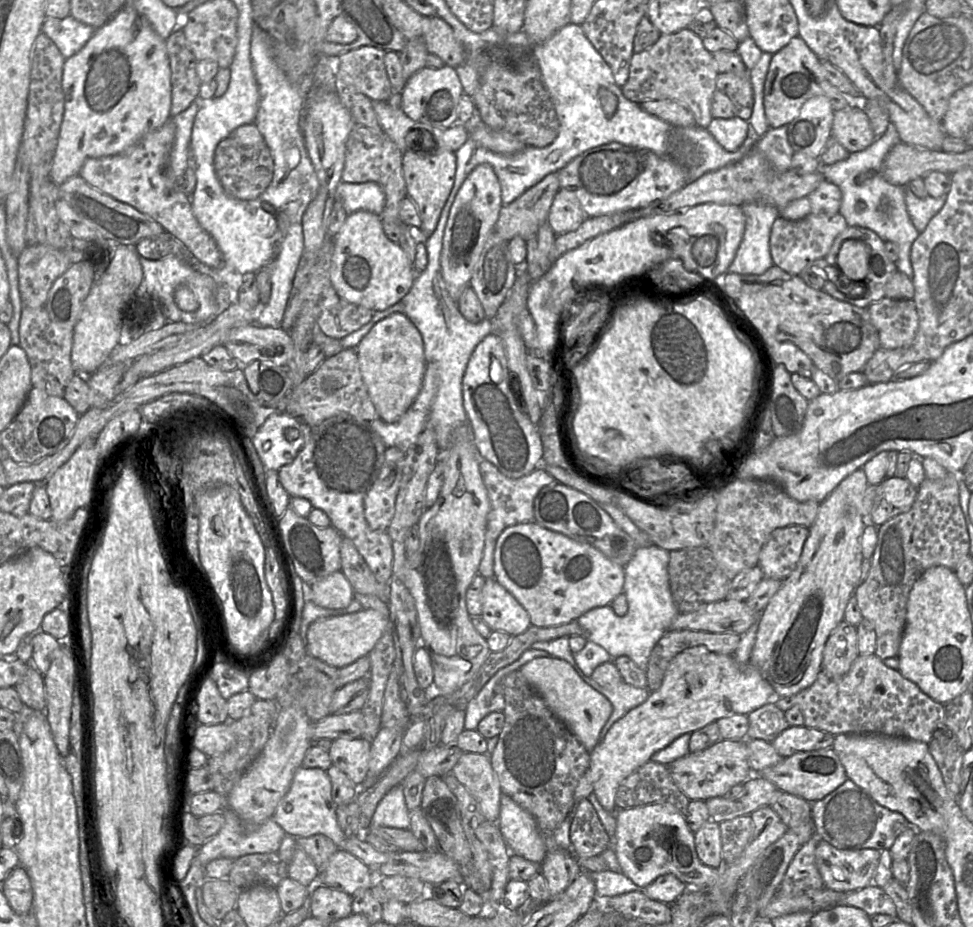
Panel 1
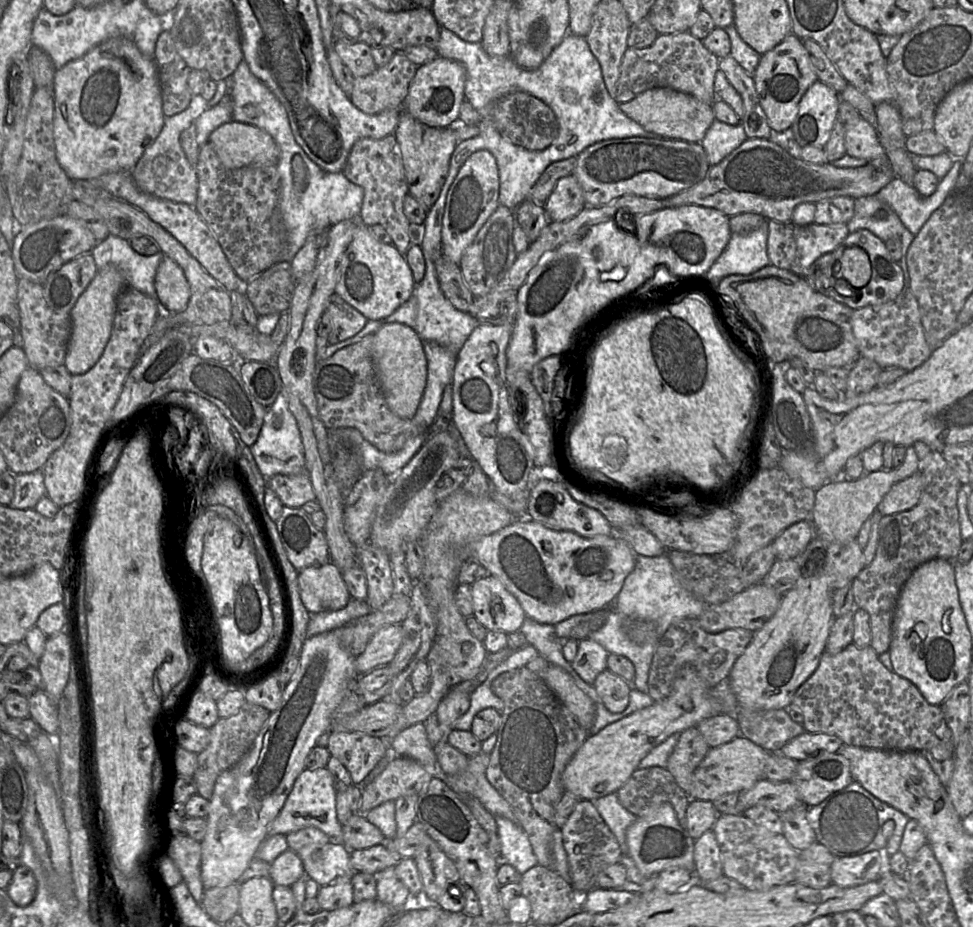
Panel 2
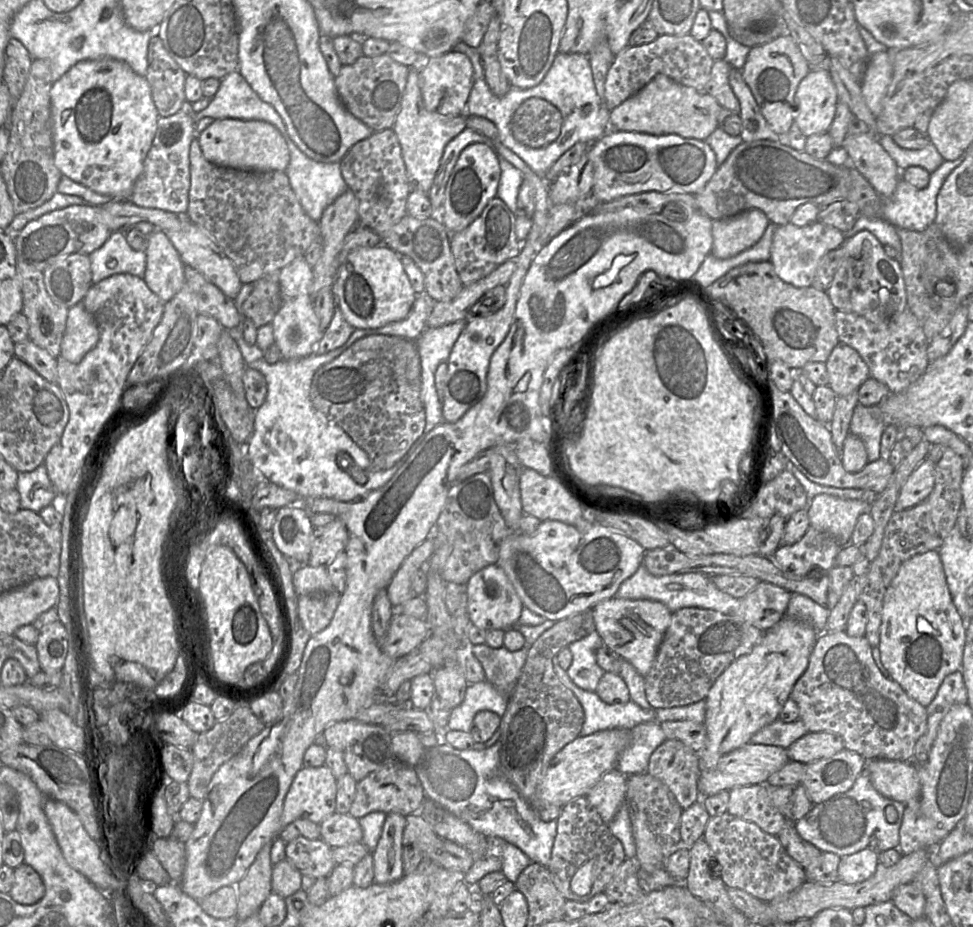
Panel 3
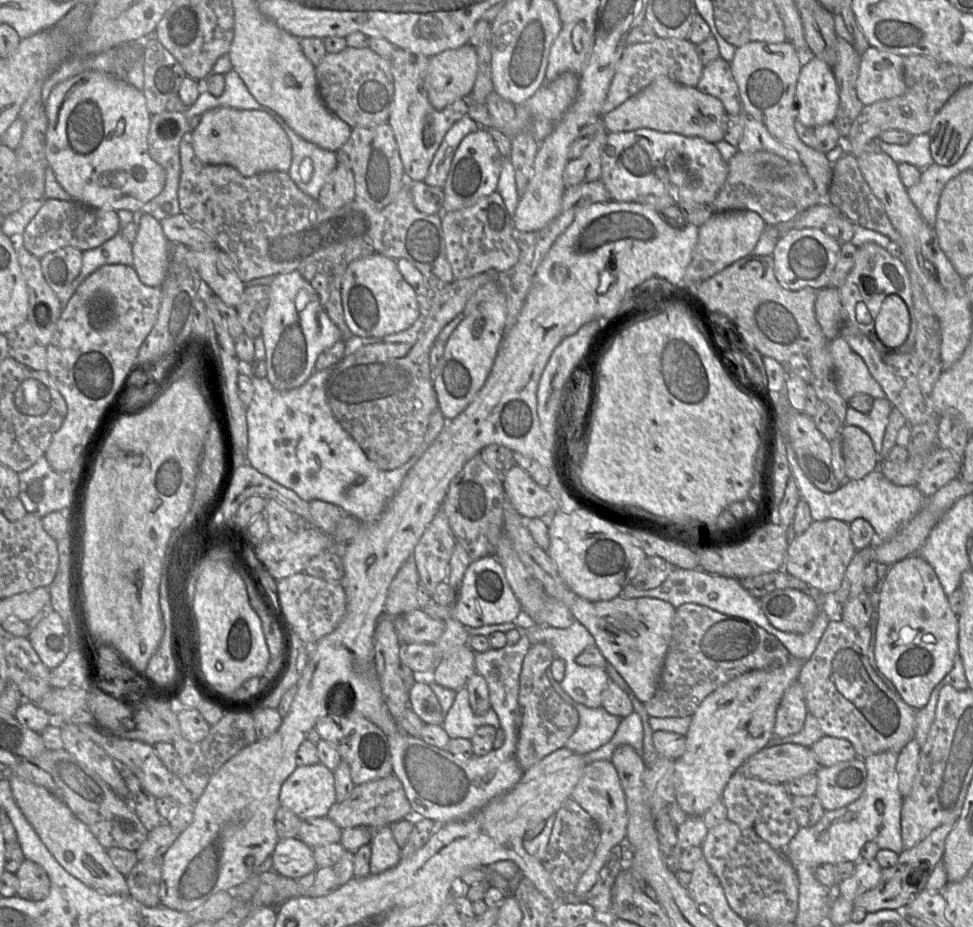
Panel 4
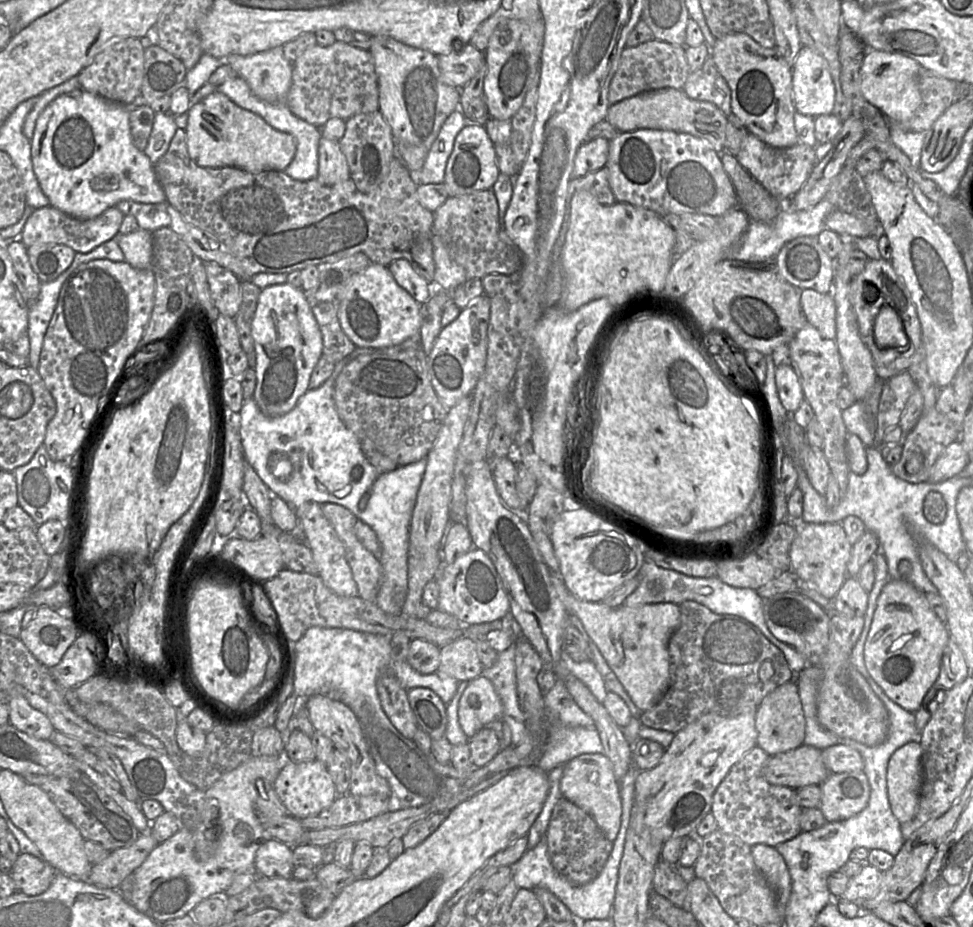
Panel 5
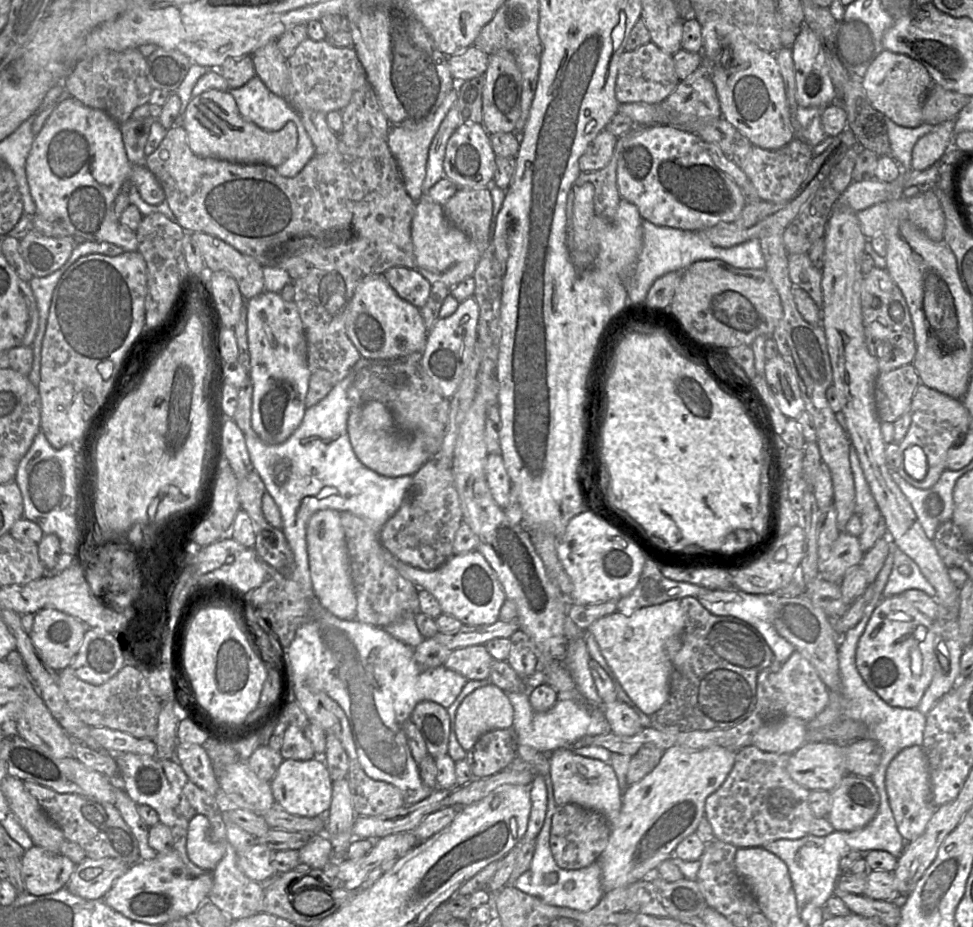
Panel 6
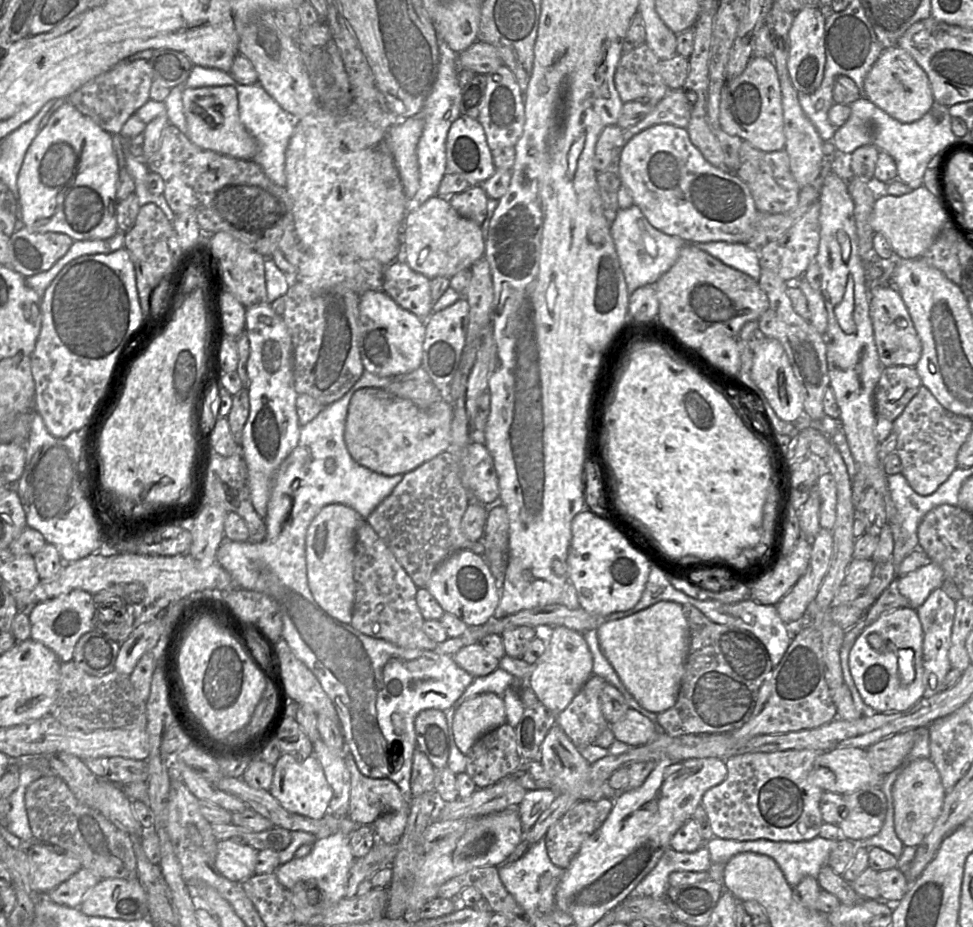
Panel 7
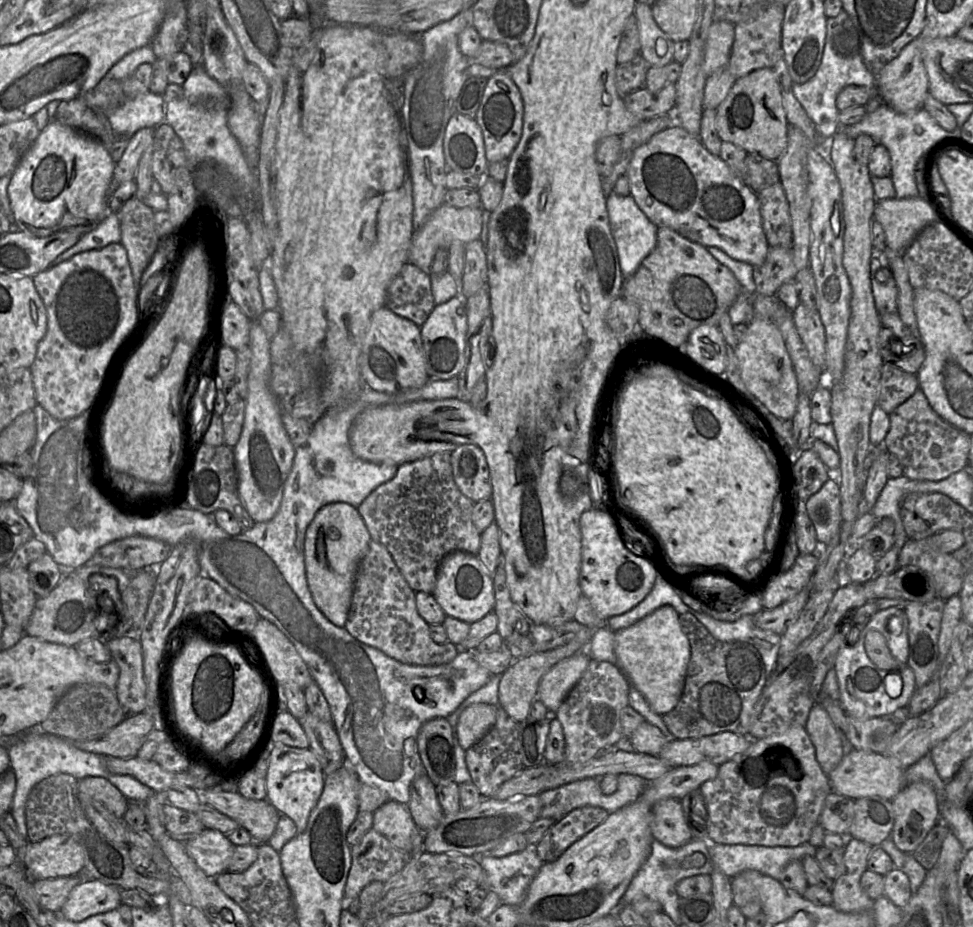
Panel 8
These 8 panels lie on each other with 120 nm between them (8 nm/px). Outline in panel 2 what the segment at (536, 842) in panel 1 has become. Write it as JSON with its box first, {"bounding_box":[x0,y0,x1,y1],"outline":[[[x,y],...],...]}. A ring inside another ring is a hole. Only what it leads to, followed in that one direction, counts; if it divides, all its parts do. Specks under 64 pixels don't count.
{"bounding_box":[497,816,538,874],"outline":[[[497,816],[498,838],[501,845],[500,861],[512,865],[523,874],[538,864],[529,838],[518,822]]]}

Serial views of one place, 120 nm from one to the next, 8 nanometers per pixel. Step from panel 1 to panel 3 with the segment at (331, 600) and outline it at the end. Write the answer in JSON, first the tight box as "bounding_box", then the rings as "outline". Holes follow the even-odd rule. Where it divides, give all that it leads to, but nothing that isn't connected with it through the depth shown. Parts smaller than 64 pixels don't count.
{"bounding_box":[293,565,335,596],"outline":[[[326,565],[301,567],[293,573],[293,586],[298,596],[324,594],[335,590]]]}

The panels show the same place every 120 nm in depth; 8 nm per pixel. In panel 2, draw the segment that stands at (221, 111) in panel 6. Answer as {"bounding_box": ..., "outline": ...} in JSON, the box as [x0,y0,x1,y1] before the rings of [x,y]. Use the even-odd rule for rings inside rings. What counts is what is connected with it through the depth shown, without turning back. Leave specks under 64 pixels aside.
{"bounding_box":[208,120,279,169],"outline":[[[234,120],[215,129],[208,143],[213,146],[221,162],[232,169],[250,165],[276,166],[279,159],[279,148],[270,134],[256,126]]]}

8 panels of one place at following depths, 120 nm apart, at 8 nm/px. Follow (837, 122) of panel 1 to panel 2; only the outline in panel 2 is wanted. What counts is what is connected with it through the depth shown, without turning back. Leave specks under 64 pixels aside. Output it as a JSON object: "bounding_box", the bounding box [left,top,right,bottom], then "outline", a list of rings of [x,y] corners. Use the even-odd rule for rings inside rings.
{"bounding_box":[845,117,885,161],"outline":[[[862,117],[855,124],[845,124],[846,154],[871,161],[885,154],[878,130]]]}

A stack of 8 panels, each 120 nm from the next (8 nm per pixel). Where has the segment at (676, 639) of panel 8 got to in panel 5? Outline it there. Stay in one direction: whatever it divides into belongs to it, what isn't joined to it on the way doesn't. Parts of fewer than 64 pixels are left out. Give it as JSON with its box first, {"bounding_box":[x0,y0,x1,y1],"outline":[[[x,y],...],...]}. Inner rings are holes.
{"bounding_box":[551,572,680,712],"outline":[[[551,572],[551,582],[568,614],[579,618],[587,635],[595,643],[636,707],[643,712],[653,707],[669,684],[669,653],[667,646],[669,638],[680,623],[679,605],[665,602],[645,604],[633,608],[624,605],[613,608],[603,603],[586,602],[576,598],[567,589],[559,574]]]}

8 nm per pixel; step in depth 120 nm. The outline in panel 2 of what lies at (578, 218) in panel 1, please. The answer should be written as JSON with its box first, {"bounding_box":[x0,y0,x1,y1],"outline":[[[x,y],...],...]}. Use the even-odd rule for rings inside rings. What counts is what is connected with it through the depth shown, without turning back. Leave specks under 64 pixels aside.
{"bounding_box":[545,174,586,222],"outline":[[[573,174],[561,178],[545,203],[550,221],[563,222],[578,215],[586,206],[583,190]]]}

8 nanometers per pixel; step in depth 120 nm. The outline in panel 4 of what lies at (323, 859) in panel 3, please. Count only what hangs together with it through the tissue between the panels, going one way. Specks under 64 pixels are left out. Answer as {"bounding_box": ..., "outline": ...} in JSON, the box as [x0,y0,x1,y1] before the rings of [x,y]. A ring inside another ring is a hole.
{"bounding_box":[270,837,318,879],"outline":[[[298,837],[280,839],[270,857],[271,870],[291,879],[315,872],[318,868],[313,848]]]}

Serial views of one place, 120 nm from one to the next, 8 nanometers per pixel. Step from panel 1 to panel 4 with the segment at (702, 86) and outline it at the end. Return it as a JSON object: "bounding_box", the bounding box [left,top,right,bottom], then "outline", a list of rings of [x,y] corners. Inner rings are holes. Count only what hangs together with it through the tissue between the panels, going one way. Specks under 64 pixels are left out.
{"bounding_box":[601,37,703,116],"outline":[[[656,37],[651,42],[627,45],[622,53],[620,62],[611,81],[601,116],[616,109],[626,100],[638,94],[659,76],[667,76],[672,81],[683,86],[696,88],[703,70],[696,45],[689,39],[666,39]]]}

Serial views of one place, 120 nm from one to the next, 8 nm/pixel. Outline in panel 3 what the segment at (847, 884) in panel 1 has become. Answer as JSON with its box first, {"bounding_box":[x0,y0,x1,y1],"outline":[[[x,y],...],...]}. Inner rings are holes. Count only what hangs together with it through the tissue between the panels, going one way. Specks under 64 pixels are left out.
{"bounding_box":[838,848,879,884],"outline":[[[866,848],[856,854],[841,857],[838,866],[838,880],[845,884],[866,881],[877,869],[879,854],[877,850]]]}

